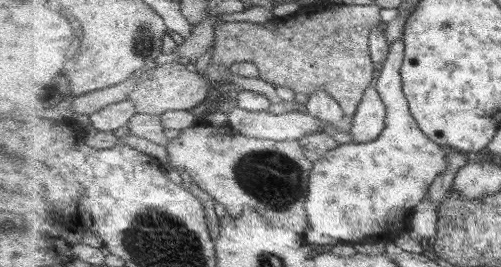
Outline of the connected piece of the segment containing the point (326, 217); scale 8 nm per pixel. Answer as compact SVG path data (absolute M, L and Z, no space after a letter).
M403 38L394 40L390 44L388 60L384 62L376 83L377 91L386 105L387 128L381 137L367 144L339 144L314 161L306 210L310 226L325 236L338 238L341 242L349 244L365 243L366 236L375 236L375 234L382 235L377 238L379 242L393 241L401 232L409 231L409 219L413 208L425 201L425 197L430 192L430 186L449 166L445 148L433 143L433 140L421 131L417 120L412 115L401 77L405 51L406 44Z

